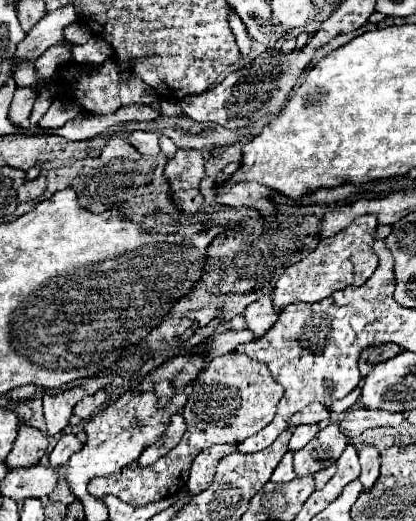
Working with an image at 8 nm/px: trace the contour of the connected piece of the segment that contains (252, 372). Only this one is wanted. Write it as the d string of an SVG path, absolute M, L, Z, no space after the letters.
M241 353L215 357L193 383L187 405L183 407L181 415L185 417L187 431L181 443L153 465L127 465L119 469L119 473L91 479L87 483L87 491L93 497L115 495L129 505L147 505L175 495L187 485L191 463L203 449L209 449L217 443L241 443L243 439L259 433L273 421L283 393L285 389L279 387L279 383L271 377L267 365Z

